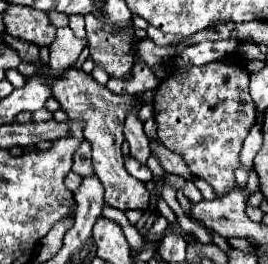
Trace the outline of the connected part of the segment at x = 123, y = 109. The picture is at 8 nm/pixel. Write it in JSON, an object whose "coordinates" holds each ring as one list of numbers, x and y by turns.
{"coordinates":[[80,69,68,71,68,75,64,75,64,79,60,79,60,83,56,83,56,87,52,87,54,99,60,101,62,109,68,113,70,119,84,119,86,129,84,129,84,137,92,143,92,163,94,163,94,173,100,177,106,195,104,201,110,207,128,211,128,209,142,209,146,211,150,205,150,193,146,191,144,183,134,179,126,169,124,169,124,159,122,159,122,141,124,141,124,119,126,113,134,107,136,99,132,95,114,95,110,93,106,87,98,85,92,75,86,75]]}

